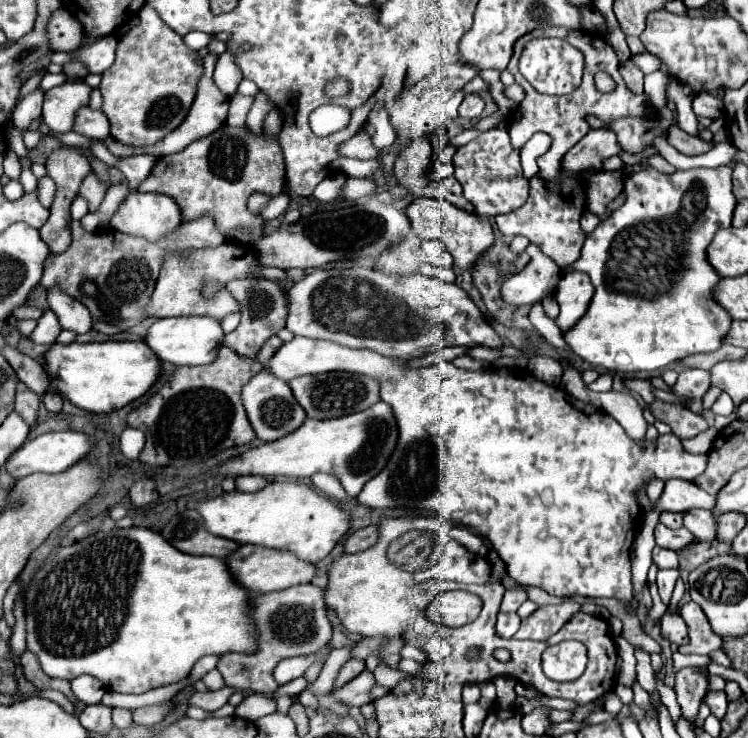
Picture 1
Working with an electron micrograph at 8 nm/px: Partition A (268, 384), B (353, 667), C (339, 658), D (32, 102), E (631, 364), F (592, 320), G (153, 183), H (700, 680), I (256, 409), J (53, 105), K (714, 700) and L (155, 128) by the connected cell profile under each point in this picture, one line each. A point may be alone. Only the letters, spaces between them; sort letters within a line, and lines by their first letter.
A I
B
C
D
E F
G
H
J
K
L

